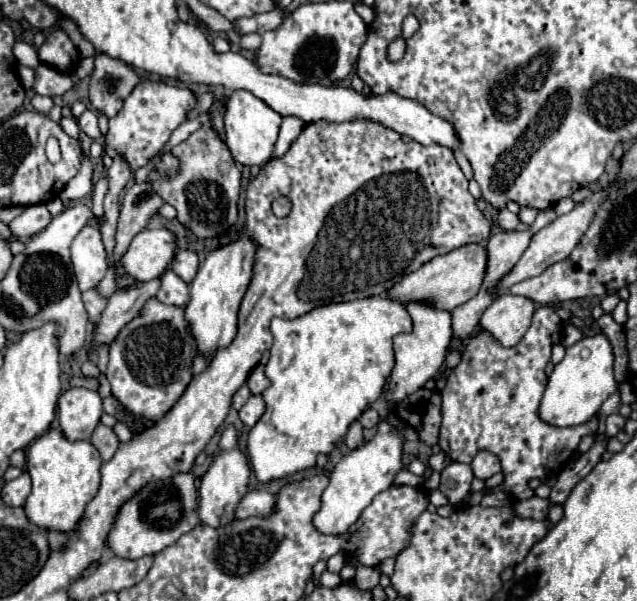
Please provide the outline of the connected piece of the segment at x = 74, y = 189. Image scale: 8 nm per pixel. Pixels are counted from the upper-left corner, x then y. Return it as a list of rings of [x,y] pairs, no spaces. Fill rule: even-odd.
[[[86,157],[84,163],[82,163],[82,169],[78,171],[78,175],[74,179],[70,179],[66,183],[66,187],[62,189],[60,193],[60,199],[70,199],[70,201],[76,201],[84,195],[88,195],[92,191],[92,163],[90,159]]]

